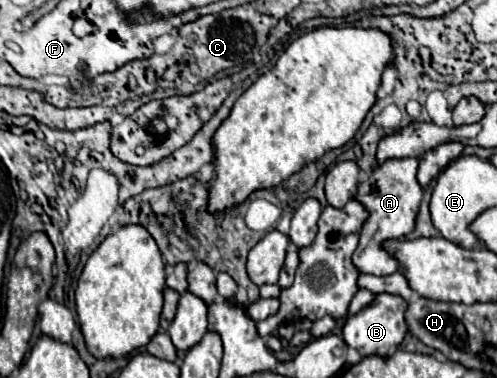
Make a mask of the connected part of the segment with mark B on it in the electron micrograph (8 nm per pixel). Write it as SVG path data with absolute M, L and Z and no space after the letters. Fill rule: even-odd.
M378 294L376 302L372 306L368 306L366 310L362 310L356 316L350 316L346 320L344 326L344 342L352 348L356 348L362 356L370 356L370 354L380 354L380 356L388 356L388 352L396 350L400 346L400 342L406 336L406 326L404 326L404 310L406 310L406 302L400 296L392 296L392 294Z

